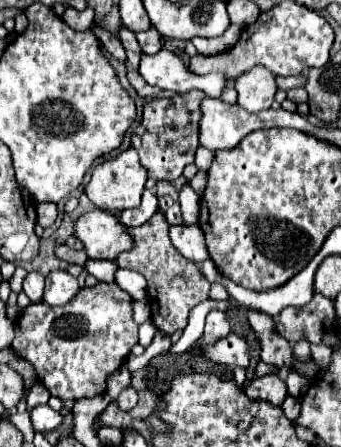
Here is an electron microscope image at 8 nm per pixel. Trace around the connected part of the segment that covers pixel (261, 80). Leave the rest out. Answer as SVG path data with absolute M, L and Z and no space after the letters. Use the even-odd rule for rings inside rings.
M252 67L246 71L246 75L240 75L234 85L238 91L240 107L252 113L268 109L278 91L274 79L276 75L266 71L266 67Z

